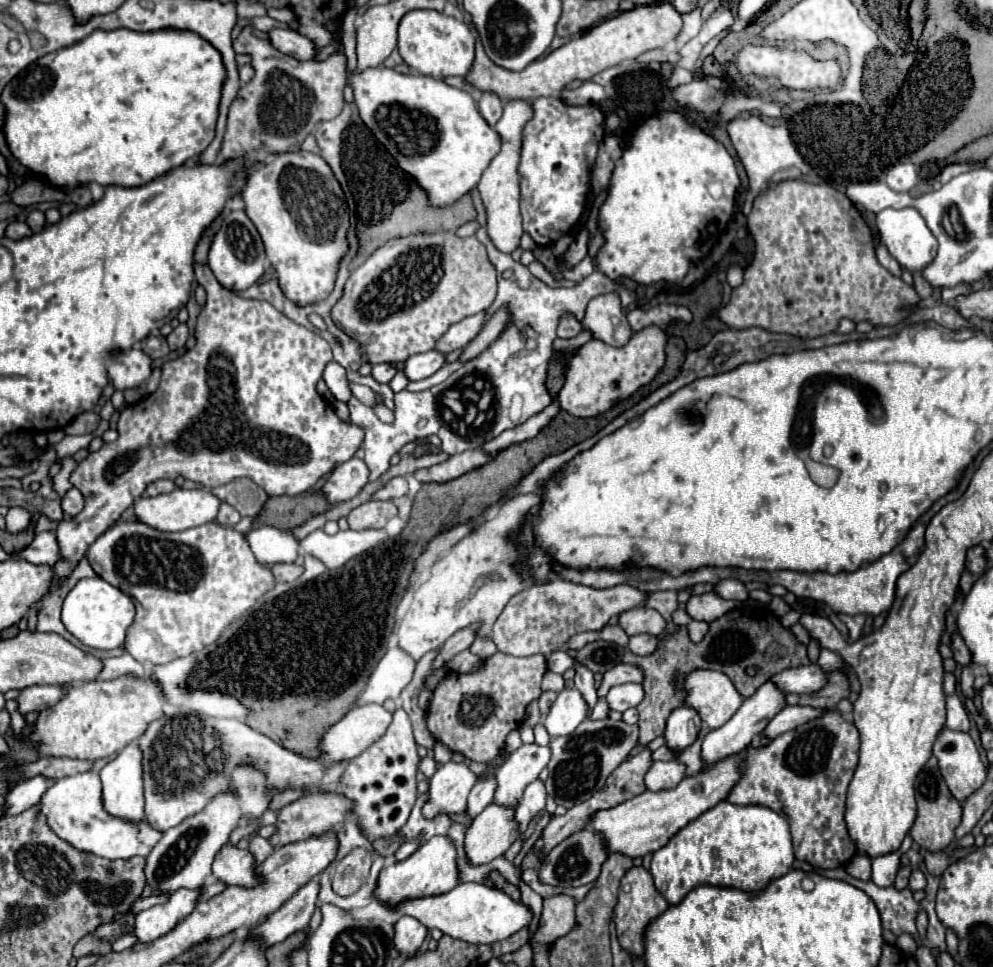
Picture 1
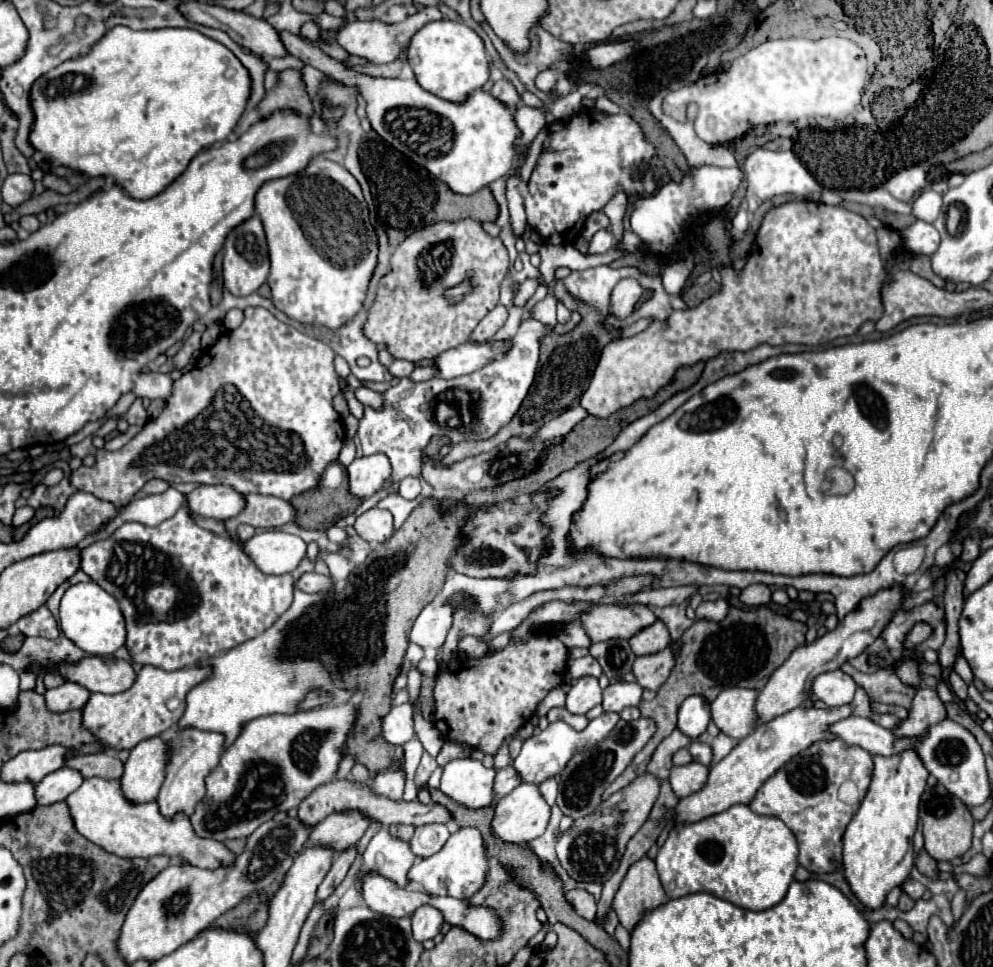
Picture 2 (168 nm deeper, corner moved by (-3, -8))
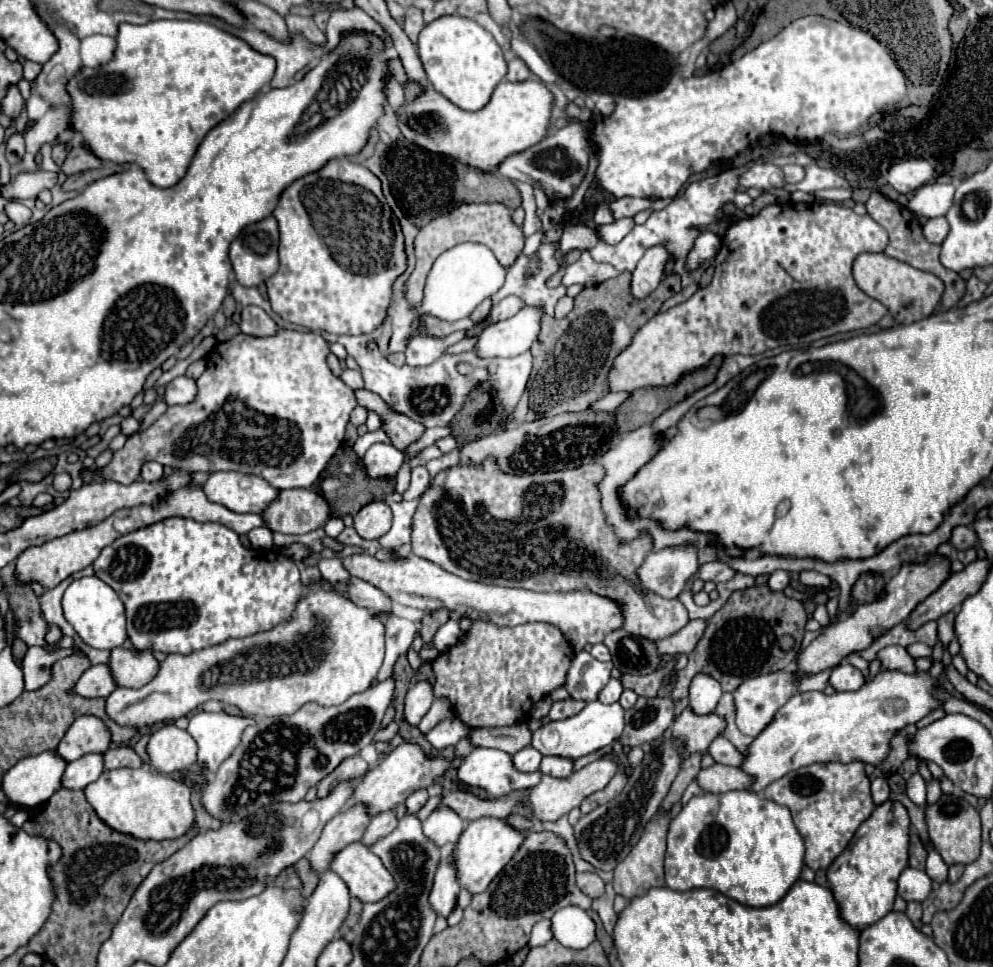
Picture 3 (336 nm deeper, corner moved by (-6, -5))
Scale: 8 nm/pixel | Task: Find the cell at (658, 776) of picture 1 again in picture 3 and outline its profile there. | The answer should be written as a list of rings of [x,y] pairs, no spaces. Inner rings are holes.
[[[714,764],[712,768],[700,770],[700,776],[696,778],[698,784],[704,788],[704,792],[730,792],[730,790],[750,790],[754,784],[754,776],[744,772],[742,768]]]

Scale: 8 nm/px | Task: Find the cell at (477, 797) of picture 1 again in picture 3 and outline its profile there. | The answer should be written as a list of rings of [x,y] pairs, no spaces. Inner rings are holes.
[[[526,746],[526,748],[522,748],[520,752],[516,752],[512,758],[514,758],[516,768],[520,768],[520,772],[534,772],[534,770],[540,768],[542,754],[540,754],[536,748]]]

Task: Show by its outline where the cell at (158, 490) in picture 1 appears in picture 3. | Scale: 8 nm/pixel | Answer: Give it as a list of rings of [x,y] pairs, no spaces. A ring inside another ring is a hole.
[[[150,460],[150,462],[144,462],[142,472],[140,472],[140,478],[146,480],[146,482],[156,482],[156,480],[162,478],[162,474],[164,474],[164,468],[158,462],[152,462]]]

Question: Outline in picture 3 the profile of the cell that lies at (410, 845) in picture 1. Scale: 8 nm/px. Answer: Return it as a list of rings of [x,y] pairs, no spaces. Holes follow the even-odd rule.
[[[438,806],[426,820],[424,820],[424,834],[430,840],[436,840],[436,844],[444,846],[448,842],[456,842],[462,834],[464,822],[462,818],[448,806]]]

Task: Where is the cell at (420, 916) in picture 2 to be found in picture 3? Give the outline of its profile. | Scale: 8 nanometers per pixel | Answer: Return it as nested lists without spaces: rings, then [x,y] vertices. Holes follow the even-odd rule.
[[[448,856],[438,866],[432,896],[430,896],[430,904],[432,908],[436,908],[438,916],[448,916],[452,912],[452,908],[456,906],[458,892],[460,892],[458,872],[456,872],[452,856]]]

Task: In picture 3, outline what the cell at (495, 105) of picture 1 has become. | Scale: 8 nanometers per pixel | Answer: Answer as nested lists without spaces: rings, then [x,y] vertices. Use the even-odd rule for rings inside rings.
[[[512,58],[508,62],[508,74],[506,74],[506,80],[512,80],[512,82],[520,82],[520,80],[528,80],[530,78],[530,68],[526,66],[526,62],[522,58]]]

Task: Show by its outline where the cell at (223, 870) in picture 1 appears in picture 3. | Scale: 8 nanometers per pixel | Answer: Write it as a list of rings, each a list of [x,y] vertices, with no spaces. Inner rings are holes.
[[[142,766],[138,770],[134,768],[116,768],[116,770],[104,770],[104,774],[88,784],[88,788],[84,788],[88,802],[92,804],[92,808],[96,810],[96,814],[110,826],[116,828],[118,832],[128,832],[132,836],[140,836],[140,840],[164,840],[164,838],[176,838],[182,836],[184,832],[188,832],[188,828],[192,828],[194,820],[194,810],[190,804],[190,788],[170,776],[164,776],[160,772],[154,772],[148,766]]]

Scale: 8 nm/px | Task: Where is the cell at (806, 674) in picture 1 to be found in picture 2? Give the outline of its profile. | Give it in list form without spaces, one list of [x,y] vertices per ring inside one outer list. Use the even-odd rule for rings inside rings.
[[[835,669],[835,671],[827,671],[815,677],[813,685],[811,685],[811,701],[823,701],[829,707],[841,707],[841,705],[849,705],[853,701],[855,695],[855,683],[853,679]]]

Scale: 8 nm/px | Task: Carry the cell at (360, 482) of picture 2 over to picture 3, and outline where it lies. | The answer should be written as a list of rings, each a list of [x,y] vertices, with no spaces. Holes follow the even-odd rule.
[[[374,444],[362,458],[368,476],[396,476],[404,462],[404,452],[392,444]]]

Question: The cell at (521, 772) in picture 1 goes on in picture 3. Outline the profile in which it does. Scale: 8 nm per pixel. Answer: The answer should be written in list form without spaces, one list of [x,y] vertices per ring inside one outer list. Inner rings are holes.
[[[594,700],[588,702],[580,714],[568,720],[546,722],[544,726],[540,726],[532,736],[532,746],[540,750],[544,756],[568,756],[570,760],[576,760],[606,744],[612,744],[616,738],[620,738],[622,730],[624,730],[624,708],[618,702],[602,704]]]

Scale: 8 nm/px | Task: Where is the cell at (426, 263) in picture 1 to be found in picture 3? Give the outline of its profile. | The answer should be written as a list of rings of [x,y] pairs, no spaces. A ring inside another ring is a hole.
[[[500,202],[462,204],[460,208],[454,208],[452,212],[434,218],[416,236],[416,256],[418,256],[418,262],[416,262],[414,274],[406,282],[406,296],[408,296],[408,300],[410,300],[410,304],[414,308],[420,306],[422,290],[424,290],[424,280],[426,280],[426,274],[430,272],[430,266],[434,264],[434,260],[444,250],[448,250],[448,248],[452,248],[456,244],[462,244],[462,242],[480,242],[480,244],[486,244],[488,248],[494,250],[494,256],[500,260],[500,264],[512,266],[514,260],[522,254],[524,234],[522,234],[522,226],[514,224],[512,210],[506,208]]]

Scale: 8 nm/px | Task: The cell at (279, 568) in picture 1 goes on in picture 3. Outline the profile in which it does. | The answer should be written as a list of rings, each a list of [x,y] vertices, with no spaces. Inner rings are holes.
[[[352,578],[350,584],[336,584],[336,590],[344,592],[354,604],[372,608],[376,614],[392,612],[392,600],[382,590],[360,578]]]

